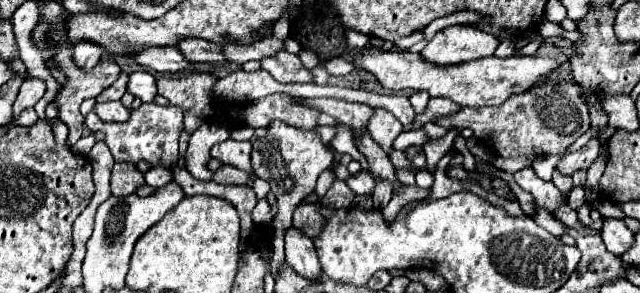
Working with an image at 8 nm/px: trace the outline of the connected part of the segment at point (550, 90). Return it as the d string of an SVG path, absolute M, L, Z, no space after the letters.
M571 62L559 64L553 72L541 76L535 88L521 94L509 96L501 106L485 108L461 108L457 114L435 120L437 124L449 128L471 128L475 138L495 150L503 158L515 158L521 154L543 156L543 154L563 154L581 134L591 128L589 110L581 98L581 88L573 78Z

